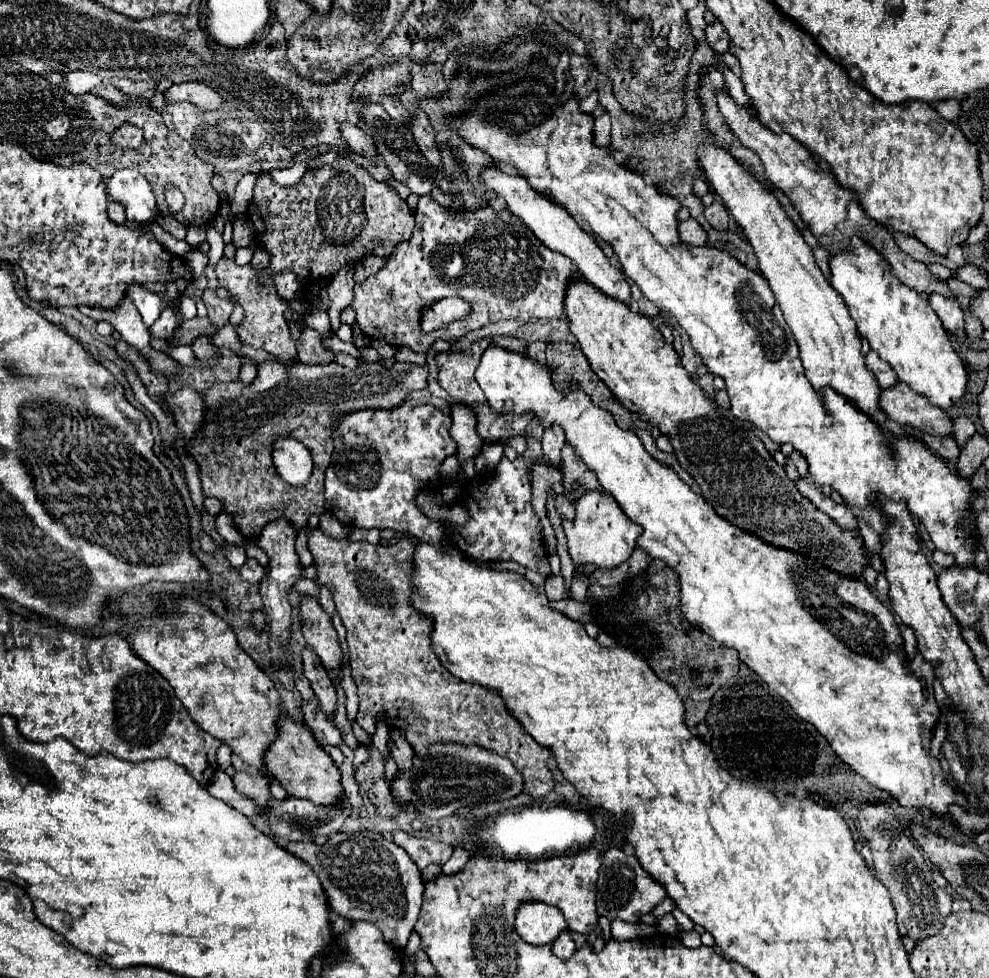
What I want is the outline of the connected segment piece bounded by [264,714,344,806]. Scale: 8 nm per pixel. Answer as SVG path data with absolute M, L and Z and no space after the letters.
M280 716L276 720L276 740L268 746L264 754L264 766L272 778L276 778L290 796L300 796L312 800L314 804L334 804L344 798L340 786L340 772L334 766L332 758L322 750L314 740L312 732L300 722L294 722L290 716Z

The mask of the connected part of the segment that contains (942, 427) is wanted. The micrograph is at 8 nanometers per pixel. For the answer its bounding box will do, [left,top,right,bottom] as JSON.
[880,382,954,438]

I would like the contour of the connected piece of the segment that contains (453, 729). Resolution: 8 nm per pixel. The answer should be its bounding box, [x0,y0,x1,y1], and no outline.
[308,528,554,798]

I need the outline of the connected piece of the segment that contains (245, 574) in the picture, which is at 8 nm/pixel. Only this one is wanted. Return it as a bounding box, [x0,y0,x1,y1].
[240,558,264,582]

